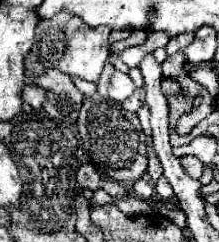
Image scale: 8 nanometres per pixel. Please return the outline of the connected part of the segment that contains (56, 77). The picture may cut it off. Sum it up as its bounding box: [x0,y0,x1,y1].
[25,70,83,124]

